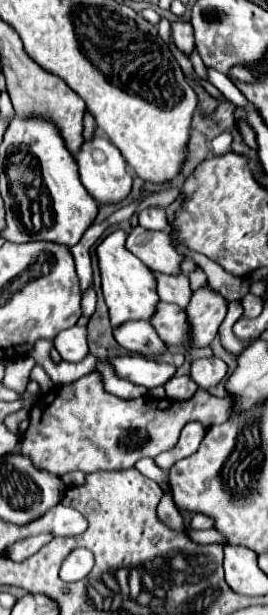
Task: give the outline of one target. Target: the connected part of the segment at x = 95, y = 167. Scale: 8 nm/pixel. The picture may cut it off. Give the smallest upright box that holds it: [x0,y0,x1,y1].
[75,136,133,204]

